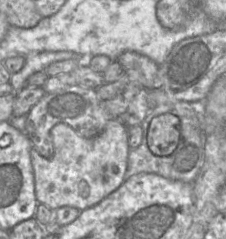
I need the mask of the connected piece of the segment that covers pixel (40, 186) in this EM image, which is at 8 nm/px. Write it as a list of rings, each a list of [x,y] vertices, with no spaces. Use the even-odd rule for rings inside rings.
[[[111,119],[94,137],[84,137],[69,125],[60,123],[51,129],[54,154],[45,158],[31,149],[31,163],[38,204],[56,210],[71,206],[80,211],[92,207],[114,192],[126,179],[128,155],[128,127],[119,119]]]

